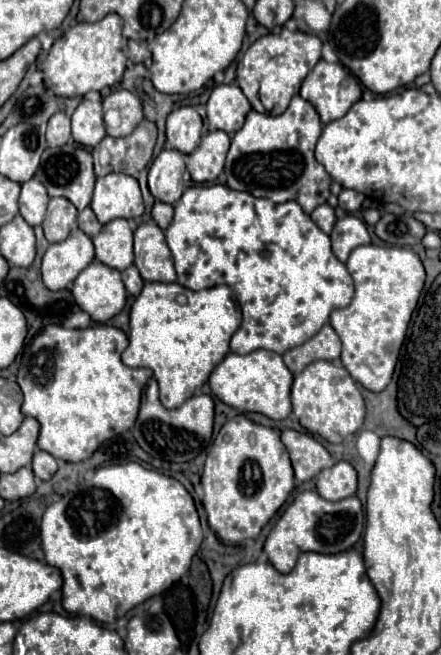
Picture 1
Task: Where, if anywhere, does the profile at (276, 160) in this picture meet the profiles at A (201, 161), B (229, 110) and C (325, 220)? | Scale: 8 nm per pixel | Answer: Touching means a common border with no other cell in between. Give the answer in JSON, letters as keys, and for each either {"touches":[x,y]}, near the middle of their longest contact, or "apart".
{"A":{"touches":[226,154]},"B":{"touches":[242,124]},"C":{"touches":[316,207]}}

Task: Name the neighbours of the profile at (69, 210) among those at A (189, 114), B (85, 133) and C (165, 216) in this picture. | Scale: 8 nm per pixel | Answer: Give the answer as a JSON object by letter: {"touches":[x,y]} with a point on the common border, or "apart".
{"A":"apart","B":"apart","C":"apart"}

